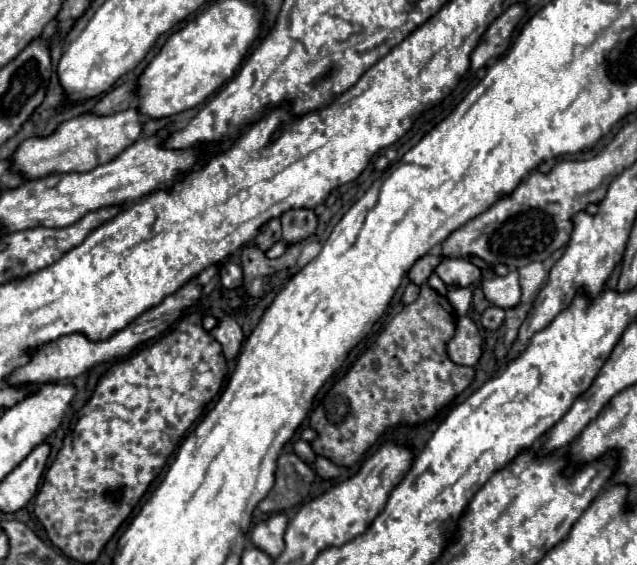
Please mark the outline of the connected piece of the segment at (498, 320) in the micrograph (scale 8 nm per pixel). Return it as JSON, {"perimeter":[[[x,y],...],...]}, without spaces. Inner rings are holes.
{"perimeter":[[[489,306],[483,314],[481,314],[481,324],[487,330],[497,330],[503,324],[505,318],[505,310],[499,306]]]}

